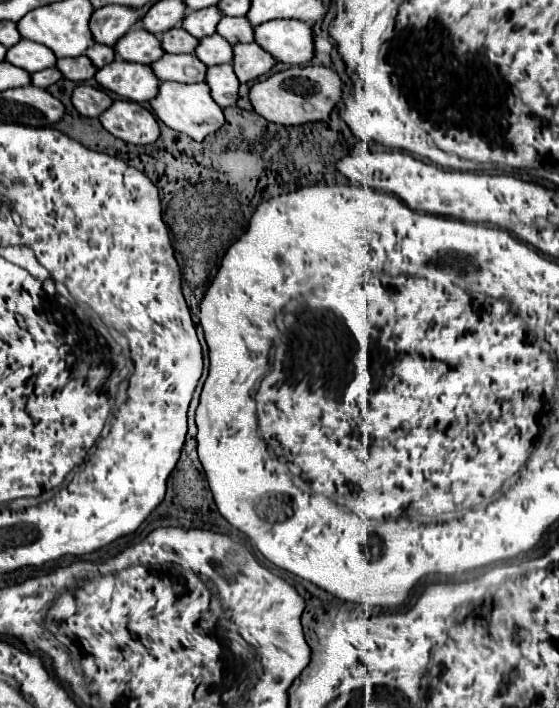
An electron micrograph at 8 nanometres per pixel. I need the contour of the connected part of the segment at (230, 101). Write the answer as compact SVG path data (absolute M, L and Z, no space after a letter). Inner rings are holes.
M230 63L210 67L206 71L206 83L210 87L212 99L224 109L230 105L236 105L238 99L238 77L234 73L234 67Z

